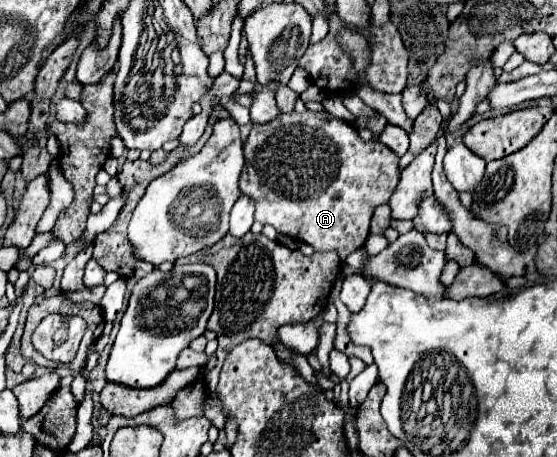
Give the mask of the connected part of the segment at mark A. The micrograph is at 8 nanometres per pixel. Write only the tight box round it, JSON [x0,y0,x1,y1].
[240,111,400,261]

